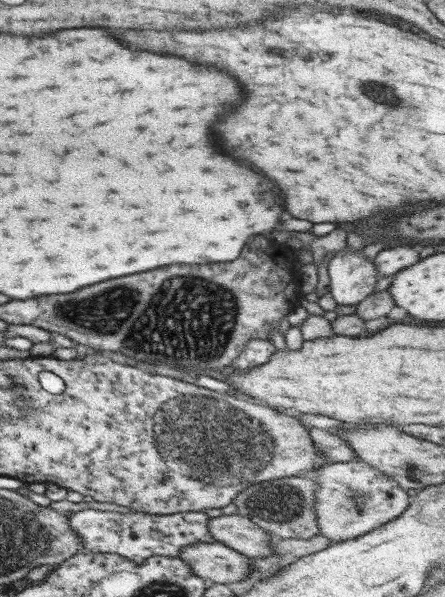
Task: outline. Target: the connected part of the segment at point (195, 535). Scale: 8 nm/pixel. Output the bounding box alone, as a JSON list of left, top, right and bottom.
[67,509,215,562]

